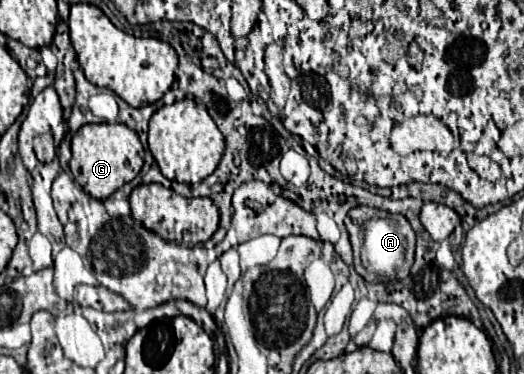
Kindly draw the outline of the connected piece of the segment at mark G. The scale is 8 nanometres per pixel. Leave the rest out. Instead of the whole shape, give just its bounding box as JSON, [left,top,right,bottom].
[70,124,144,200]

